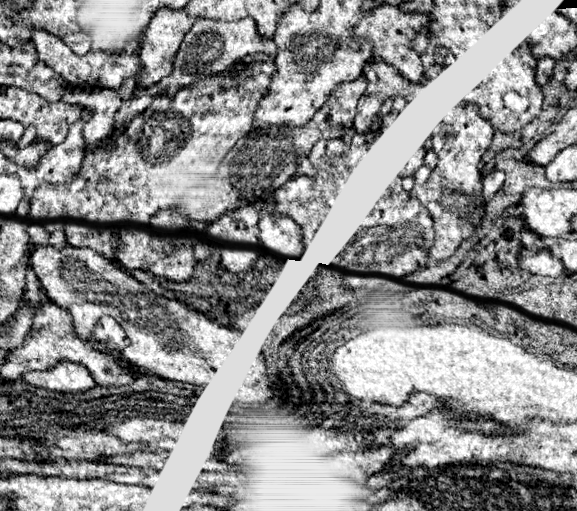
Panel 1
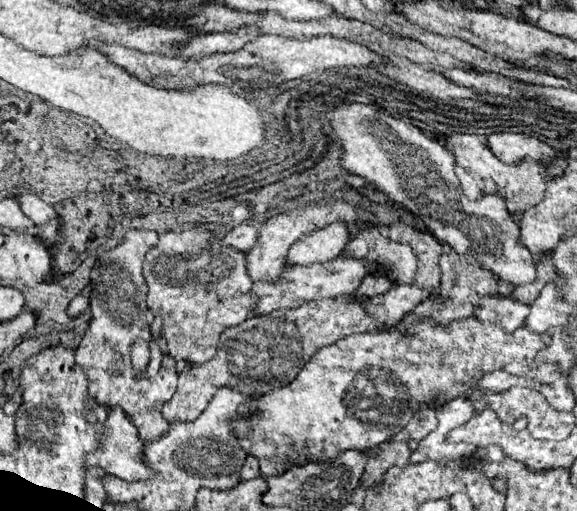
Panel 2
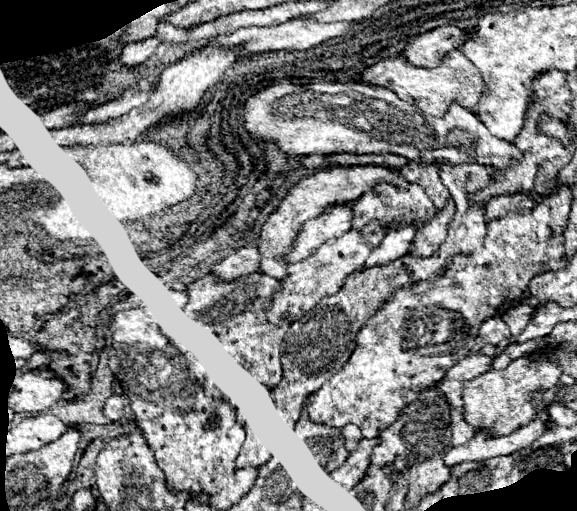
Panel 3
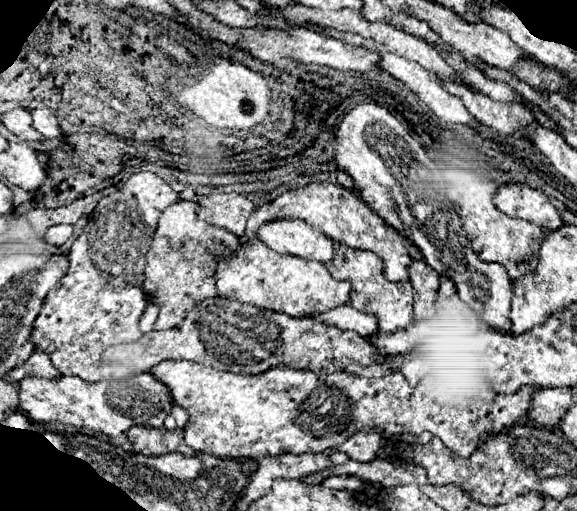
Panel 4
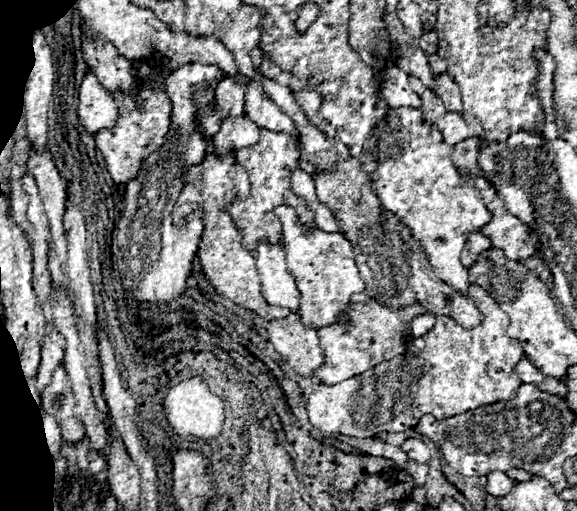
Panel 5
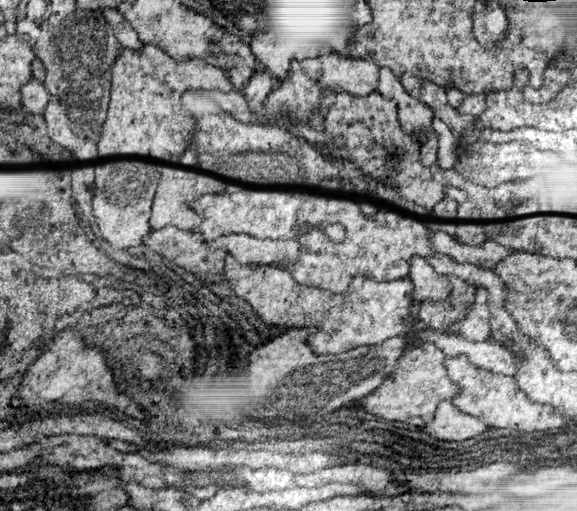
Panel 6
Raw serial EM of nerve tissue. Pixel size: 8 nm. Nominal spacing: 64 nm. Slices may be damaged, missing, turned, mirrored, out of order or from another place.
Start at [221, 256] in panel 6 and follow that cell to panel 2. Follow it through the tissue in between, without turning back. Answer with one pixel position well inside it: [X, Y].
[243, 236]

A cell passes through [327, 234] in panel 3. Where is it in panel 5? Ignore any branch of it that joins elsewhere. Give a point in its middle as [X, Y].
[278, 286]

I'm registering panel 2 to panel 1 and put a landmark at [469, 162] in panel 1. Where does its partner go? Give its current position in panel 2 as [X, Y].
[99, 332]

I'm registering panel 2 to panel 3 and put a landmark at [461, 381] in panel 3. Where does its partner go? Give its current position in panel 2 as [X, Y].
[377, 464]

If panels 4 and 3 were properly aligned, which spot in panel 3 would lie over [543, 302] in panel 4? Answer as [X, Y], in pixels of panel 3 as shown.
[502, 103]

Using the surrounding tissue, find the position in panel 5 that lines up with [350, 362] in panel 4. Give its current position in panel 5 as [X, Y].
[334, 160]

